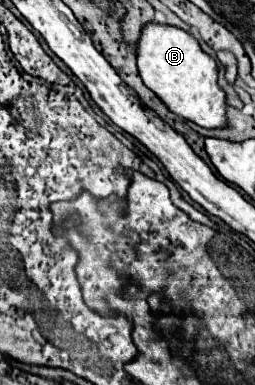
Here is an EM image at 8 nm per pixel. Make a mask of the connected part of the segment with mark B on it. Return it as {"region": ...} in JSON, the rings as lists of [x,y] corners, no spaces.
{"region":[[[148,24],[138,40],[138,70],[144,84],[182,120],[202,128],[226,128],[226,92],[218,86],[218,64],[202,52],[194,36],[180,28]]]}

